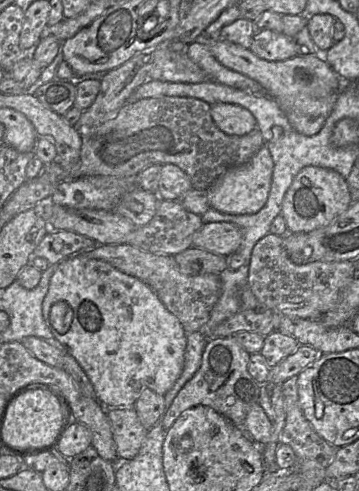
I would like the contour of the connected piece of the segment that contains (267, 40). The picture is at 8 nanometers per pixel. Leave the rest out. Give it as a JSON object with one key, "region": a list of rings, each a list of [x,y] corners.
{"region":[[[267,29],[256,30],[249,49],[267,61],[283,61],[297,56],[291,38]]]}

